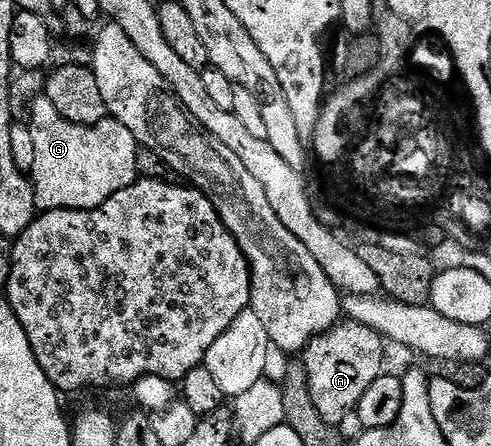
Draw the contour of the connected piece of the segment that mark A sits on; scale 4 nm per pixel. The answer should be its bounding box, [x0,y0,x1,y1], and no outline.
[304,319,386,427]

